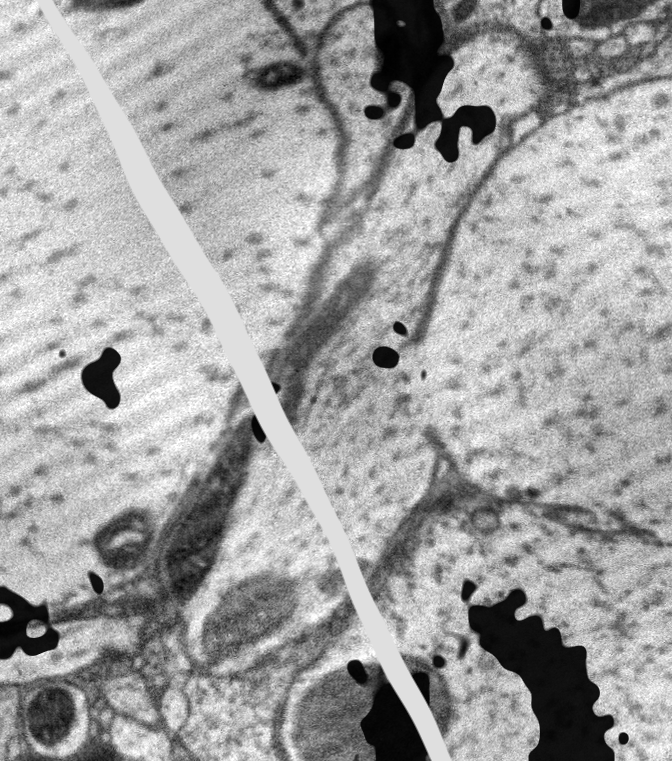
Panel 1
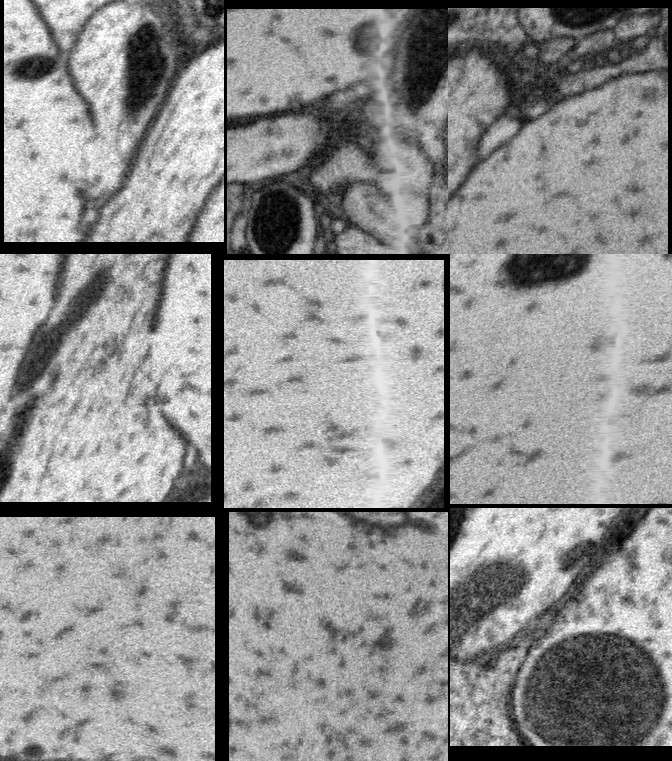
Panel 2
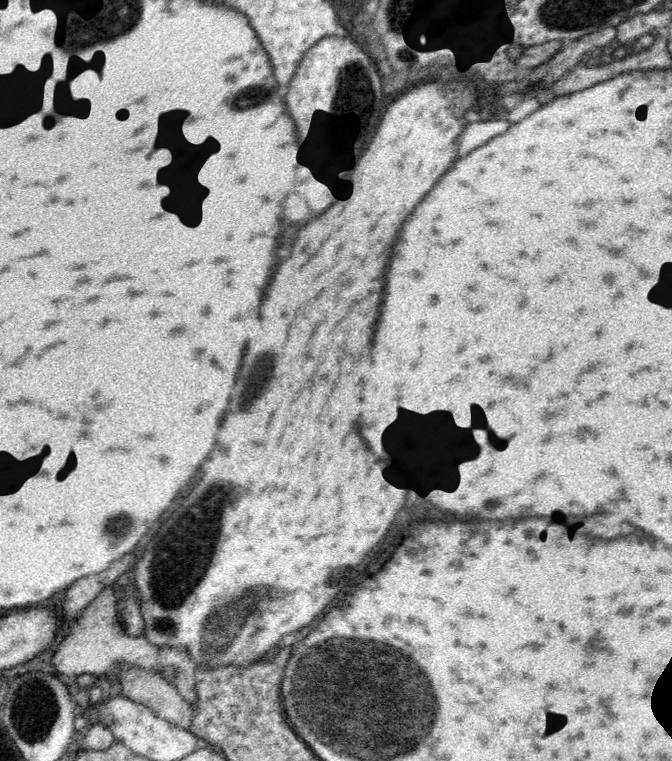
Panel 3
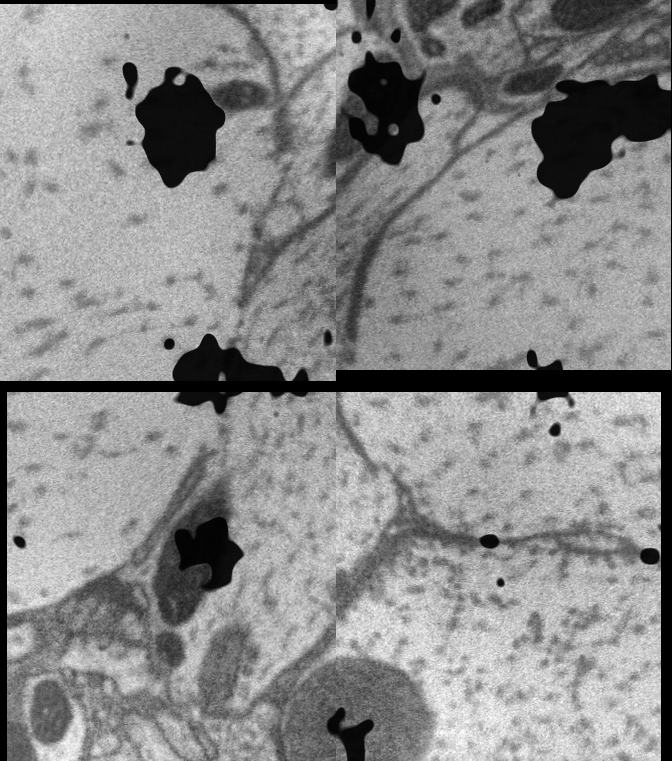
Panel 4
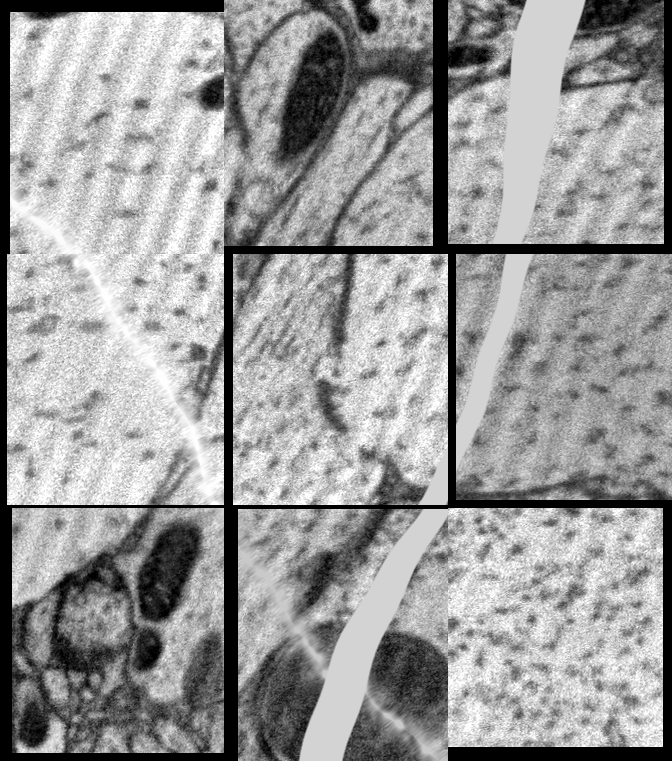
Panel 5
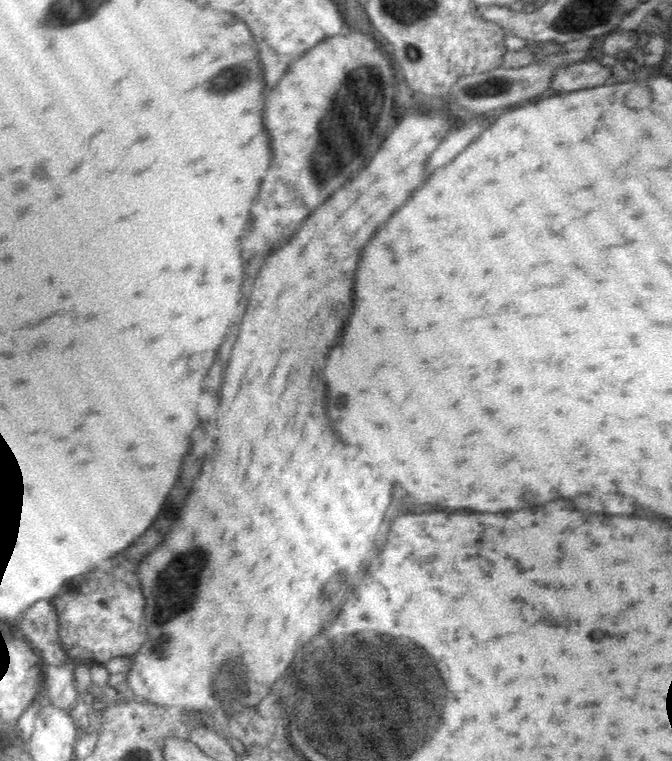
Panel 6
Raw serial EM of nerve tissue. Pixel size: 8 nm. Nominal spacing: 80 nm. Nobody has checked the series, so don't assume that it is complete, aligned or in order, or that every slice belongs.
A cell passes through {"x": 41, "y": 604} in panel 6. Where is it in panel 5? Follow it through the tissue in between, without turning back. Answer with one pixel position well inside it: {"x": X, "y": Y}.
{"x": 39, "y": 628}

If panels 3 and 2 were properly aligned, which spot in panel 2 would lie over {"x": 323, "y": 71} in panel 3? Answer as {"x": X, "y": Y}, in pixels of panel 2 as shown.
{"x": 107, "y": 39}

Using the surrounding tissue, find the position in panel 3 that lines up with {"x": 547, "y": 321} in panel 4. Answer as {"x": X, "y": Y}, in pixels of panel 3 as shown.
{"x": 564, "y": 329}

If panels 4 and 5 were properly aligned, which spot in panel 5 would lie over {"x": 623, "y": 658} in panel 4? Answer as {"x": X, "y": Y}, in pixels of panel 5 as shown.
{"x": 642, "y": 604}

